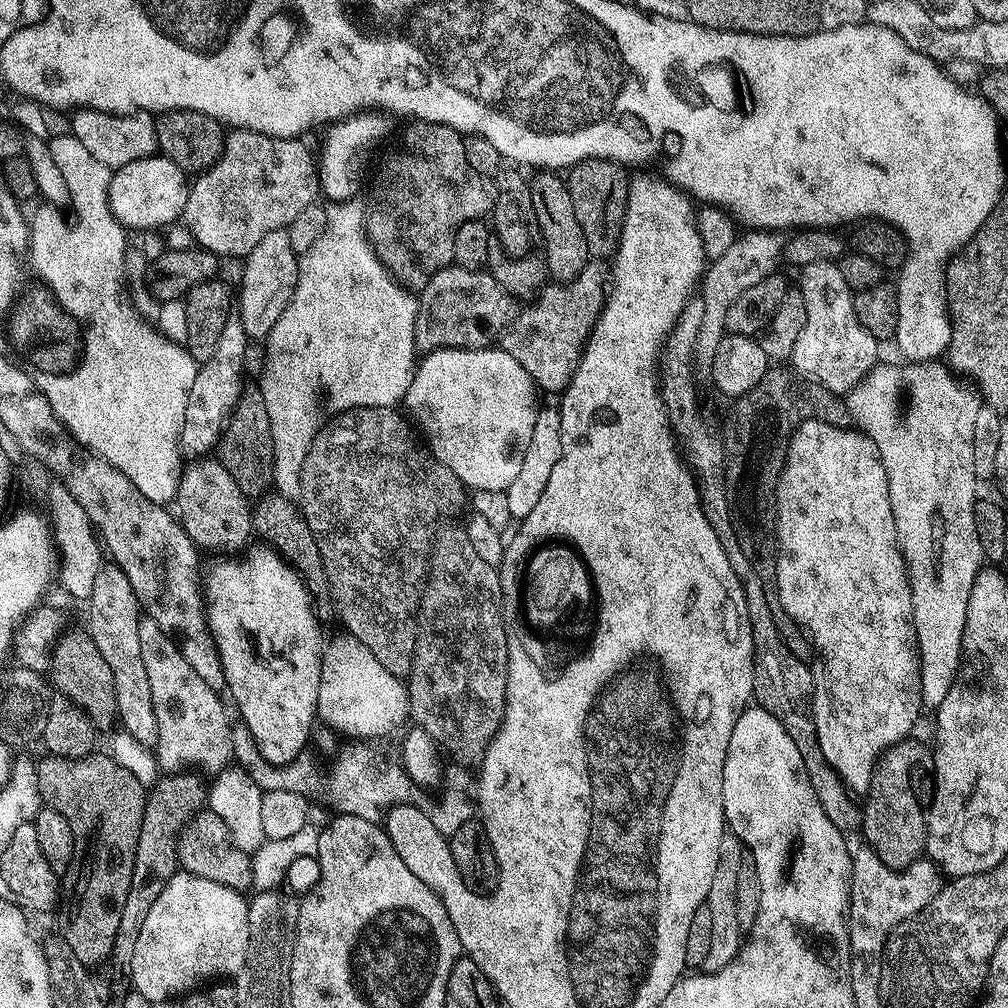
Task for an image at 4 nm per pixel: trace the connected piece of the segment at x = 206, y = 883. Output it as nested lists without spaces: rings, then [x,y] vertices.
[[[177,870],[174,878],[170,878],[170,882],[166,882],[166,890],[162,890],[162,894],[158,894],[158,902],[154,902],[154,906],[150,906],[150,914],[146,914],[146,922],[142,922],[142,930],[138,934],[138,942],[134,942],[134,958],[132,959],[132,967],[130,969],[130,977],[132,976],[131,987],[138,994],[142,994],[147,1000],[171,1000],[173,998],[179,998],[187,993],[197,991],[197,989],[207,985],[209,982],[215,981],[215,976],[222,976],[218,978],[235,977],[236,973],[241,972],[244,968],[247,957],[248,900],[232,888],[222,886],[218,882],[210,882],[210,878],[198,878],[189,872]]]

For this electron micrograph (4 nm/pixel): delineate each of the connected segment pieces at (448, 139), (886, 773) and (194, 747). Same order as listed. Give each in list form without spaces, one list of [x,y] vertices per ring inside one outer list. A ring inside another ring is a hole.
[[[418,120],[409,123],[404,137],[400,140],[400,149],[389,158],[376,180],[376,189],[372,192],[372,201],[368,204],[368,216],[363,217],[364,230],[368,241],[376,251],[376,257],[392,273],[399,283],[409,290],[419,290],[430,282],[438,270],[453,263],[454,234],[462,222],[484,220],[496,205],[498,184],[491,176],[478,174],[466,158],[464,136],[445,124],[435,124]]]
[[[909,738],[900,744],[888,748],[876,763],[874,778],[870,790],[866,793],[865,804],[862,804],[863,843],[886,865],[887,868],[909,868],[926,852],[928,826],[926,812],[920,808],[920,800],[912,789],[912,767],[916,764],[916,755],[920,748],[915,739]]]
[[[141,619],[138,642],[142,645],[142,662],[146,665],[146,674],[150,677],[150,698],[154,698],[154,718],[158,722],[158,742],[154,746],[154,752],[164,767],[163,771],[171,774],[187,766],[197,766],[205,773],[215,774],[221,768],[229,767],[233,759],[231,734],[234,728],[233,725],[228,725],[228,712],[220,701],[221,693],[215,692],[210,686],[206,686],[206,682],[202,682],[202,678],[190,667],[190,662],[182,658],[178,646],[158,626],[158,622]]]

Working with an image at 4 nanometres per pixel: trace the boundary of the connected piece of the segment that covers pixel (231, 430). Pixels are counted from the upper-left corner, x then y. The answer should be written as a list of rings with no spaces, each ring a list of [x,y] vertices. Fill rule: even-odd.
[[[256,394],[248,395],[241,395],[228,420],[228,427],[218,445],[218,459],[245,497],[260,498],[273,487],[274,438],[270,434],[270,414],[266,414],[263,399]]]

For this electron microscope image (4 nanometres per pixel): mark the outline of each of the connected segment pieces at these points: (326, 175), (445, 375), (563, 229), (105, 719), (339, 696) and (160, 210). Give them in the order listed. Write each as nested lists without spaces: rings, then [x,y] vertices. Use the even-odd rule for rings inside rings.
[[[365,110],[338,120],[327,129],[324,145],[318,152],[318,188],[332,200],[348,200],[360,188],[364,176],[360,173],[360,163],[368,156],[371,148],[376,148],[392,132],[391,115],[380,110]]]
[[[498,346],[439,348],[417,363],[402,404],[408,407],[409,417],[419,414],[420,404],[424,408],[440,404],[440,432],[422,416],[414,420],[417,429],[425,427],[423,439],[432,455],[454,470],[472,492],[507,492],[522,470],[522,458],[526,458],[534,434],[536,395],[538,389],[530,374]]]
[[[540,170],[535,175],[530,180],[532,202],[540,227],[538,236],[539,239],[544,239],[542,256],[546,261],[549,277],[556,282],[573,280],[582,266],[588,264],[590,253],[586,246],[586,234],[582,234],[582,226],[578,226],[578,214],[574,214],[574,202],[570,202],[568,181],[552,170]]]
[[[85,635],[70,636],[57,645],[52,654],[50,677],[56,683],[55,691],[76,705],[89,723],[96,730],[108,728],[117,723],[116,699],[114,698],[114,674],[110,674],[110,666],[106,666],[106,658],[98,654],[98,646],[94,646]]]
[[[347,634],[341,636],[333,644],[325,643],[322,648],[317,717],[335,733],[345,732],[354,736],[350,738],[364,742],[373,741],[374,736],[399,733],[410,720],[407,683],[383,668],[366,646]]]
[[[157,154],[138,158],[138,162],[126,162],[126,166],[115,169],[112,181],[108,187],[108,205],[116,216],[116,221],[128,230],[160,230],[163,224],[172,224],[184,215],[186,198],[190,187],[189,177],[186,172],[176,166],[170,158]]]

